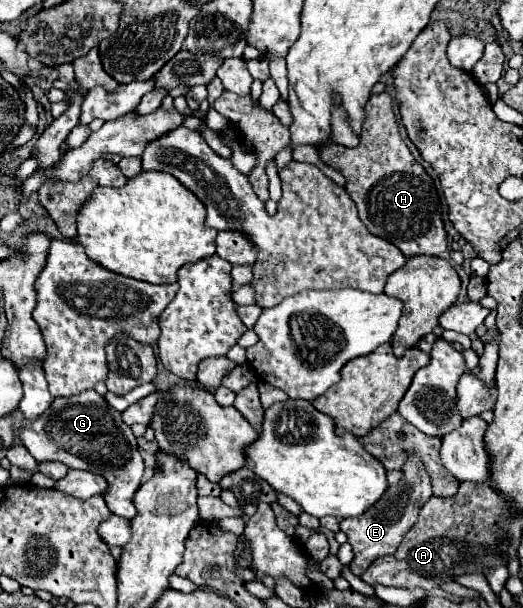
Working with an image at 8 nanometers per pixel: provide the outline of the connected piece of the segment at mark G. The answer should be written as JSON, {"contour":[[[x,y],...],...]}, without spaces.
{"contour":[[[86,390],[72,398],[54,398],[42,416],[38,416],[34,422],[22,422],[18,436],[22,446],[36,458],[36,462],[56,460],[68,468],[80,468],[104,476],[108,482],[104,498],[110,512],[126,520],[136,516],[132,496],[140,486],[144,462],[130,426],[122,422],[120,412],[108,406],[108,402],[96,390]]]}

